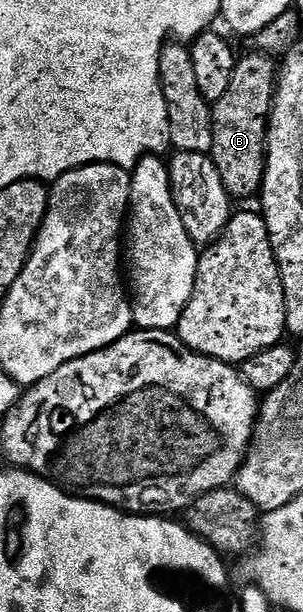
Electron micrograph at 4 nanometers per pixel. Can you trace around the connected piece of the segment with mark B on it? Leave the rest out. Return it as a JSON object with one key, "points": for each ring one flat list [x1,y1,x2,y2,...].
{"points":[[253,54,237,62,228,92,211,108,213,141,210,158,222,185,236,201,248,199,254,193,256,195,265,182,265,136,278,86,277,64,272,64,273,60,267,54]]}

